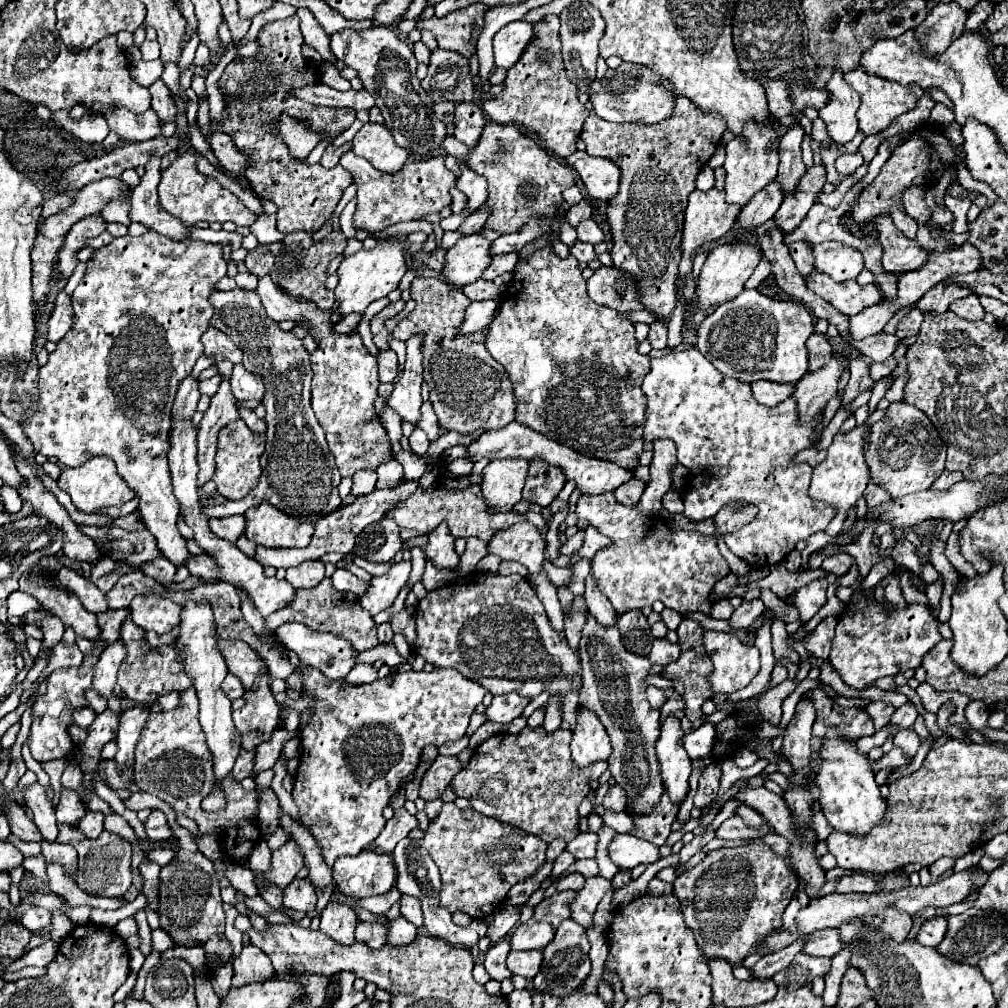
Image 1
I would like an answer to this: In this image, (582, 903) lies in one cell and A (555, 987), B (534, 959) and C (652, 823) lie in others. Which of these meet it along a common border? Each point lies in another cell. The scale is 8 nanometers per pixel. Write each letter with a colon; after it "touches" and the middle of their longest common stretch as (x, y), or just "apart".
A: touches (578, 923)
B: apart
C: apart

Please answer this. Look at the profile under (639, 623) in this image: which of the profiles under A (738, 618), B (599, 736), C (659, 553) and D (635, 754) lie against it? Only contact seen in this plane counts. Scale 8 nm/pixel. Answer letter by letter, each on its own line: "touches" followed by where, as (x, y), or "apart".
A: apart
B: apart
C: touches (629, 609)
D: touches (625, 647)

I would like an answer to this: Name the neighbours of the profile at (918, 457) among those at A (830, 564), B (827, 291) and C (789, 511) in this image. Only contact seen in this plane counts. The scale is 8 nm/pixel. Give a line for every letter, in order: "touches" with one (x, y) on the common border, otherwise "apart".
A: apart
B: apart
C: apart

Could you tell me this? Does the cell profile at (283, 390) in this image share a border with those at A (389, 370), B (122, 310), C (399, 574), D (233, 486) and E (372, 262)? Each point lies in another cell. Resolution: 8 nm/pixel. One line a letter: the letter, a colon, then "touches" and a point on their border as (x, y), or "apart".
A: apart
B: touches (213, 308)
C: apart
D: touches (259, 476)
E: apart

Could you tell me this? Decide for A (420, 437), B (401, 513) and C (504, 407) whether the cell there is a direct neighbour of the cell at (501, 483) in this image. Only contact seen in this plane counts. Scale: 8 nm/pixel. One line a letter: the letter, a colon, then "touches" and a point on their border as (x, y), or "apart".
A: apart
B: touches (489, 504)
C: apart

